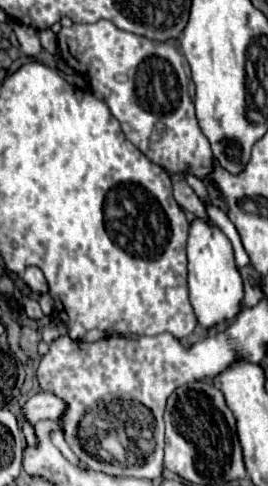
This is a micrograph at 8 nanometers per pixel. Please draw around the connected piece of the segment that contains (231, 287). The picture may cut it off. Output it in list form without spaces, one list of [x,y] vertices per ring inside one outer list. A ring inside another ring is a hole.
[[[201,217],[193,219],[189,225],[187,257],[189,257],[191,305],[195,309],[199,325],[213,327],[229,317],[235,317],[241,309],[243,285],[241,285],[241,275],[233,261],[233,247],[227,235],[207,219]]]

